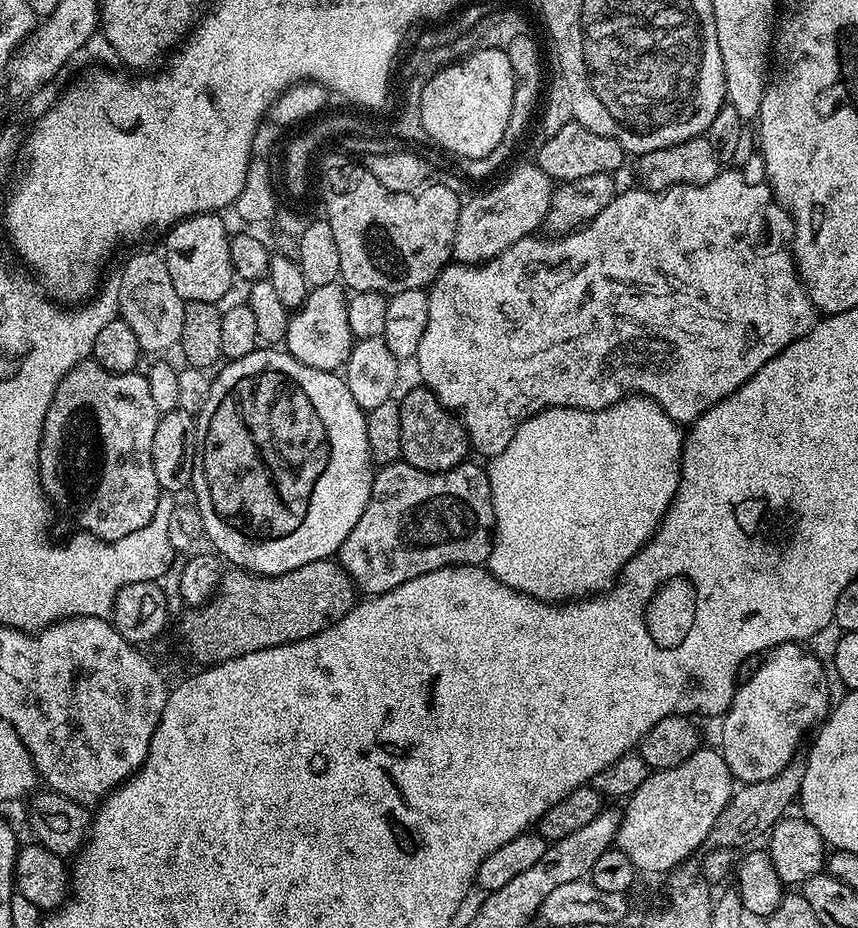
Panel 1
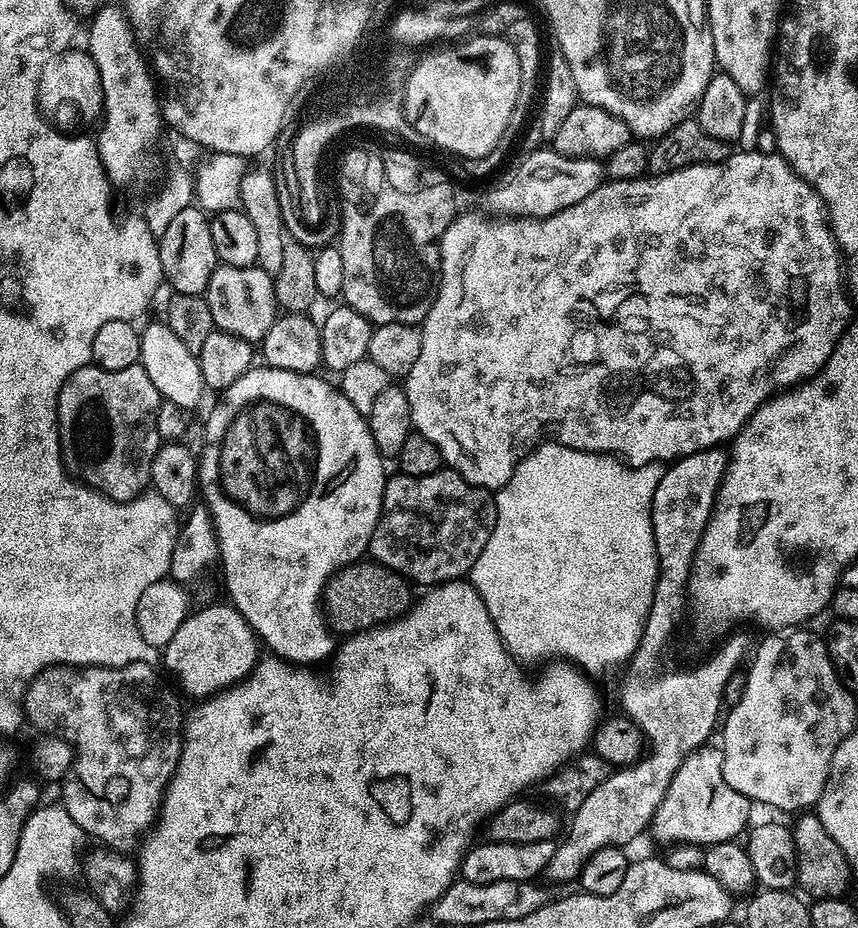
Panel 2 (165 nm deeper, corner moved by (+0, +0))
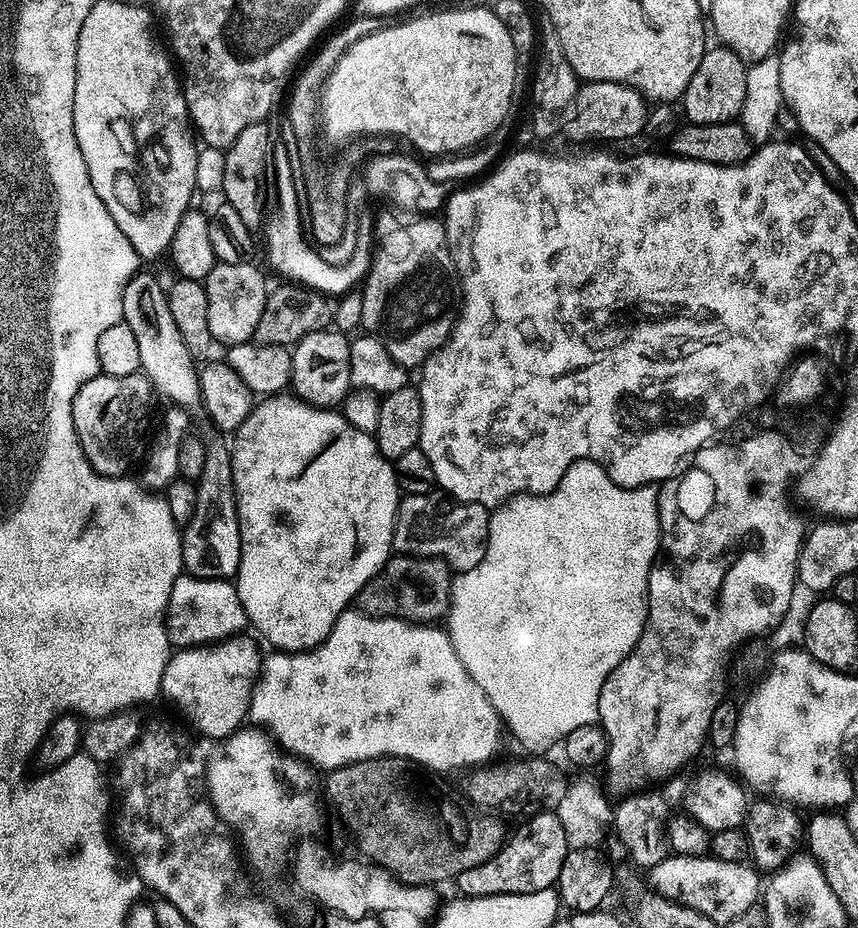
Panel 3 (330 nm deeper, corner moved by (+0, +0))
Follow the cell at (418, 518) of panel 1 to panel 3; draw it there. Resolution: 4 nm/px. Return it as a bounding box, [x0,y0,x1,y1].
[392,490,489,572]

